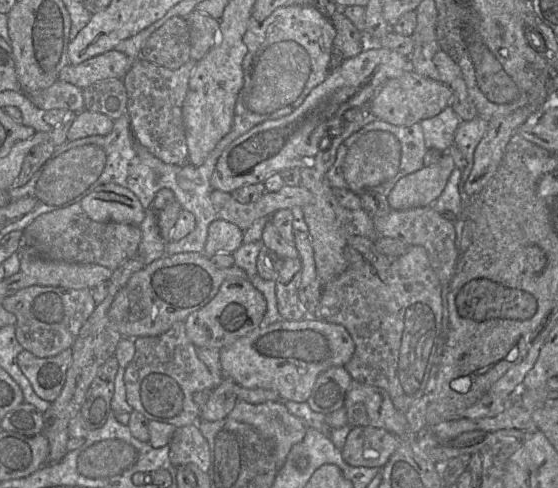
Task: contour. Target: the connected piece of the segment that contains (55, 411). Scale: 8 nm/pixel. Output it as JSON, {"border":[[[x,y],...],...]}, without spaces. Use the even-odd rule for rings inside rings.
{"border":[[[138,254],[128,259],[116,268],[109,280],[109,291],[102,303],[97,304],[92,314],[83,324],[72,346],[72,360],[67,370],[66,380],[58,398],[43,413],[44,424],[42,433],[49,443],[47,464],[60,462],[68,453],[67,442],[69,421],[79,413],[87,391],[96,377],[100,367],[111,357],[115,356],[116,347],[123,338],[115,329],[109,318],[109,308],[118,291],[128,282],[130,277],[145,267],[145,262]]]}

